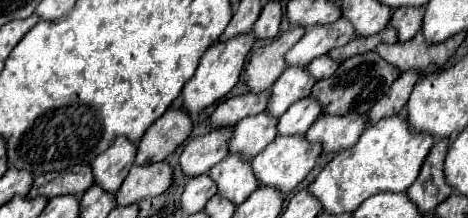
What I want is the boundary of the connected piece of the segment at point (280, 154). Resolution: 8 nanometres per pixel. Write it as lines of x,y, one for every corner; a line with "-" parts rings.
294,135
294,137
276,137
262,153
258,153
252,159
252,169
256,173
256,179
260,185
272,185
280,189
282,193
290,193
316,165
316,159
320,157
322,147
316,143
306,141
306,135

